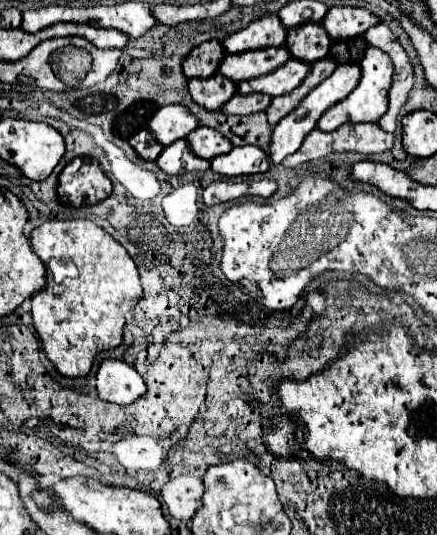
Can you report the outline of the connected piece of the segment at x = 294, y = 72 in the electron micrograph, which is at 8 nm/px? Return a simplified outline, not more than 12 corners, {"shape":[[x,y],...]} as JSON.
{"shape":[[291,57],[271,75],[237,83],[237,91],[287,95],[311,63]]}

